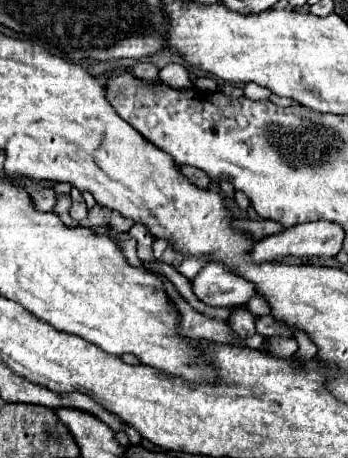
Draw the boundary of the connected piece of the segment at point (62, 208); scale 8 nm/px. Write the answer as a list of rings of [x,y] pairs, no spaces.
[[[62,194],[58,198],[58,204],[54,206],[54,210],[58,212],[58,216],[60,216],[63,224],[66,224],[66,226],[74,227],[79,225],[78,222],[74,222],[70,217],[70,196],[68,194]]]

